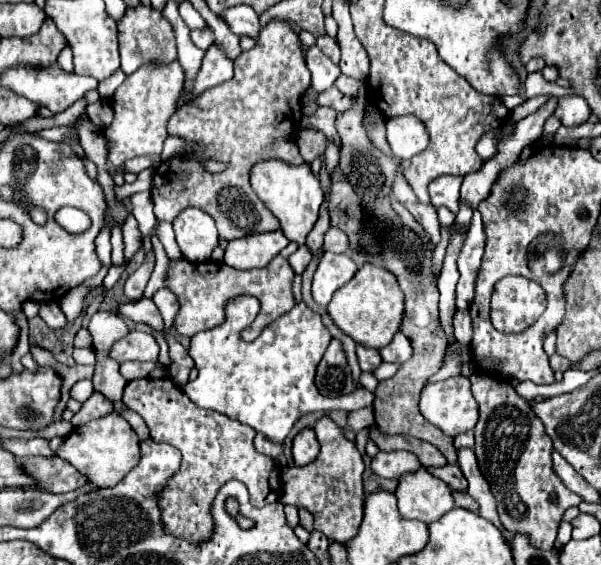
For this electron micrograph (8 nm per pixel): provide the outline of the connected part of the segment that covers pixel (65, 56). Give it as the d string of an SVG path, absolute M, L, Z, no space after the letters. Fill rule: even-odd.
M69 44L60 52L57 62L66 72L73 72L73 55Z

